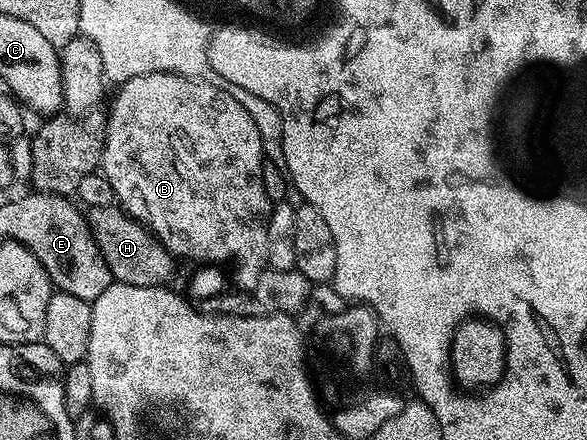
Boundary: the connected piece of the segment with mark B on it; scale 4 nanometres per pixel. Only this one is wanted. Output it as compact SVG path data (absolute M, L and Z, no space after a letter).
M156 72L155 74L143 74L142 76L136 76L130 80L126 80L124 84L120 85L116 89L117 97L113 100L113 105L107 108L107 119L105 122L105 145L103 146L103 154L101 155L101 162L99 165L99 171L101 175L107 178L110 190L113 191L114 201L124 210L125 215L130 216L131 219L139 221L144 224L150 232L153 233L155 239L159 241L167 251L171 253L174 258L180 258L181 256L185 260L199 260L195 262L204 262L206 265L220 265L228 266L227 264L233 264L233 274L231 270L231 280L238 284L239 287L245 288L244 290L252 290L255 286L255 282L259 278L259 274L265 271L267 265L265 259L267 258L267 222L269 221L269 214L271 211L271 201L269 195L263 190L263 178L261 177L261 165L266 163L267 157L265 154L265 148L261 145L261 139L259 138L259 130L255 130L255 122L251 122L251 114L247 114L247 110L243 110L243 106L239 106L239 102L235 102L235 98L231 98L231 94L227 94L224 87L218 86L213 82L206 82L204 80L192 80L186 76L176 76L173 72Z

